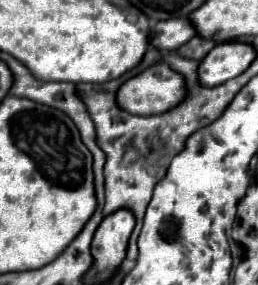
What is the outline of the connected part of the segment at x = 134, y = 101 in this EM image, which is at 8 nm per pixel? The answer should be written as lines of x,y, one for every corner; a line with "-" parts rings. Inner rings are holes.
158,62
142,74
126,80
118,90
118,104
130,114
164,114
184,98
186,80
182,74

